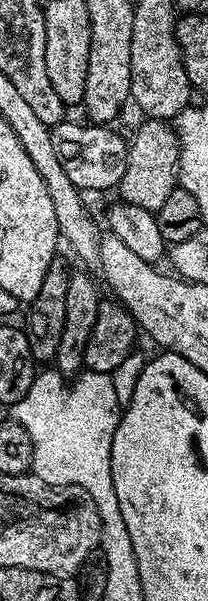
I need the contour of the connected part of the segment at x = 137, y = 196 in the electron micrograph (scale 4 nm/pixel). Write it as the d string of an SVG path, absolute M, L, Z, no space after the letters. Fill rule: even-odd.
M144 120L128 142L128 163L118 187L119 197L138 208L153 212L159 210L170 192L178 186L179 164L180 140L175 129L164 120Z

